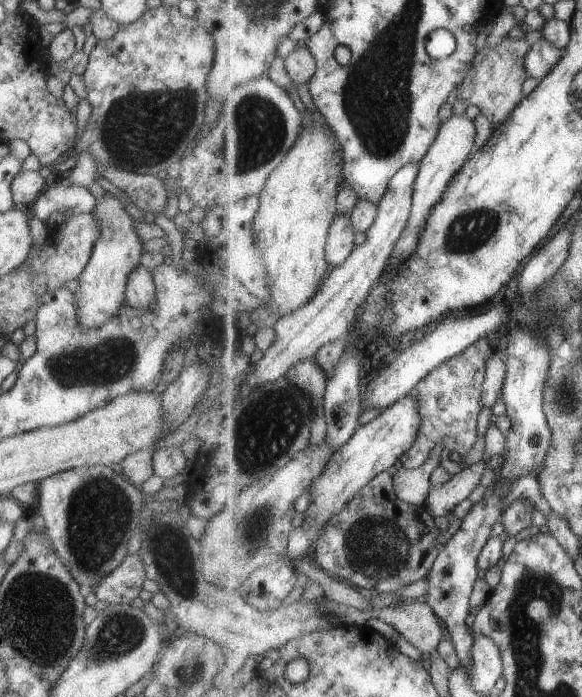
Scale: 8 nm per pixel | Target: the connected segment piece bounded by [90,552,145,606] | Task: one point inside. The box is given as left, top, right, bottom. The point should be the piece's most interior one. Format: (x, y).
(121, 586)

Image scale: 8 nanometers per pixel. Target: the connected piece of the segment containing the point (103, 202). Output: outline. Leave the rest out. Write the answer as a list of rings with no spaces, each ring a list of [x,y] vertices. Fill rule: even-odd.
[[[109,193],[95,199],[95,206],[90,213],[97,228],[99,236],[93,242],[91,254],[83,272],[79,274],[77,288],[73,293],[75,298],[75,310],[77,310],[77,324],[85,328],[97,328],[105,324],[109,318],[117,316],[121,304],[125,304],[125,288],[127,278],[135,266],[139,266],[139,258],[144,253],[142,243],[131,226],[132,219],[125,212],[123,204]]]

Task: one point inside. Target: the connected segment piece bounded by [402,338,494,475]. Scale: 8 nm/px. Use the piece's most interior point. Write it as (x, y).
(449, 397)

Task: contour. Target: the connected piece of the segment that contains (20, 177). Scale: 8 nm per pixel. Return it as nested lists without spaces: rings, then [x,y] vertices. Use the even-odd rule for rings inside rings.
[[[21,170],[9,184],[14,205],[30,208],[50,179],[41,177],[39,172]]]

